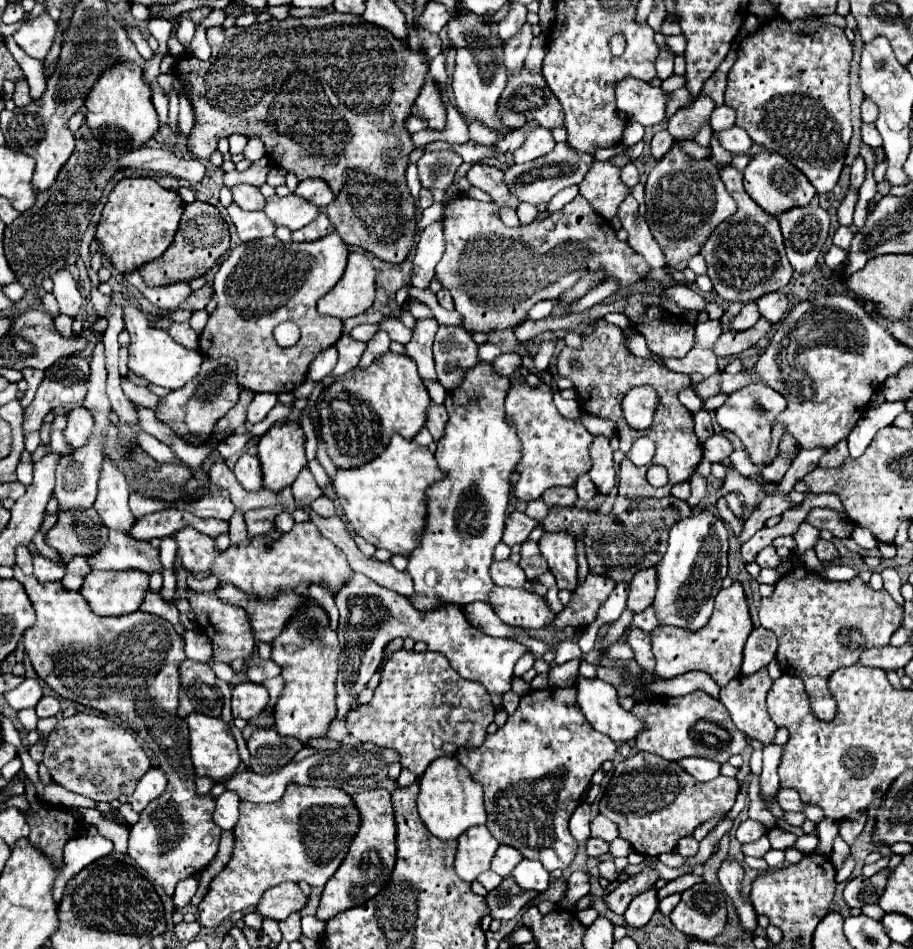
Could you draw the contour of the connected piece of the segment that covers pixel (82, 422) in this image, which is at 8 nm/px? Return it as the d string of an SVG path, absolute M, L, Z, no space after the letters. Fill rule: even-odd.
M84 406L68 412L68 426L64 430L64 436L70 446L74 446L76 450L86 446L92 436L92 430L94 430L94 418Z

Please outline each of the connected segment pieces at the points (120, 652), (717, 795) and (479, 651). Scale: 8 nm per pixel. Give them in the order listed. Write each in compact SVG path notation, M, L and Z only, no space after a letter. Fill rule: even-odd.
M14 574L14 578L24 586L34 610L36 622L24 632L24 650L36 670L36 674L62 698L68 698L76 704L100 710L108 716L118 718L122 724L136 730L140 740L146 748L154 754L158 768L168 776L168 788L164 796L150 802L148 808L142 812L142 820L130 826L130 840L128 840L128 856L134 860L136 868L144 870L148 878L162 886L164 892L172 898L176 884L184 878L190 878L202 872L208 862L216 856L218 840L222 830L214 824L214 798L210 796L196 796L194 792L194 766L190 760L188 748L188 726L186 720L178 716L178 666L186 660L182 636L174 630L170 622L146 612L132 612L120 618L98 618L86 598L80 592L66 590L60 580L56 582L38 582L36 576Z
M638 752L620 762L606 786L600 800L600 814L610 818L618 826L620 838L628 840L630 846L644 856L660 856L674 852L676 844L684 836L692 836L694 830L714 818L728 814L738 796L736 778L718 776L710 782L698 782L684 772L676 762L656 758L652 754ZM644 764L672 764L666 770L634 770L632 766Z
M354 572L346 584L336 592L336 604L340 610L340 624L338 624L338 638L340 638L340 670L336 678L336 718L342 720L350 708L354 698L366 688L372 674L380 666L380 656L386 644L392 638L412 638L422 640L428 644L428 650L444 654L452 668L460 672L468 680L480 682L488 694L492 696L492 704L496 710L502 710L502 694L510 690L512 684L512 668L516 660L528 652L526 646L504 640L504 638L492 638L484 634L482 630L474 630L470 622L466 620L463 608L455 604L446 604L434 612L420 612L416 610L408 598L396 594L394 590L382 588L376 582L372 582L368 576Z

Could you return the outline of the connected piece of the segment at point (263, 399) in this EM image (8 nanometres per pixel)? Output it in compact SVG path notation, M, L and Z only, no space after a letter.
M268 392L256 394L254 400L248 406L248 422L256 424L256 422L264 420L266 414L276 406L276 402L278 402L278 396L276 394L268 394Z

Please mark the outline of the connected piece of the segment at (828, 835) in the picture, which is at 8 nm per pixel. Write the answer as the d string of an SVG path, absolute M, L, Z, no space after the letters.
M824 818L818 826L818 838L820 838L820 846L814 850L814 854L824 854L828 856L832 852L832 842L838 836L838 822L834 818Z

